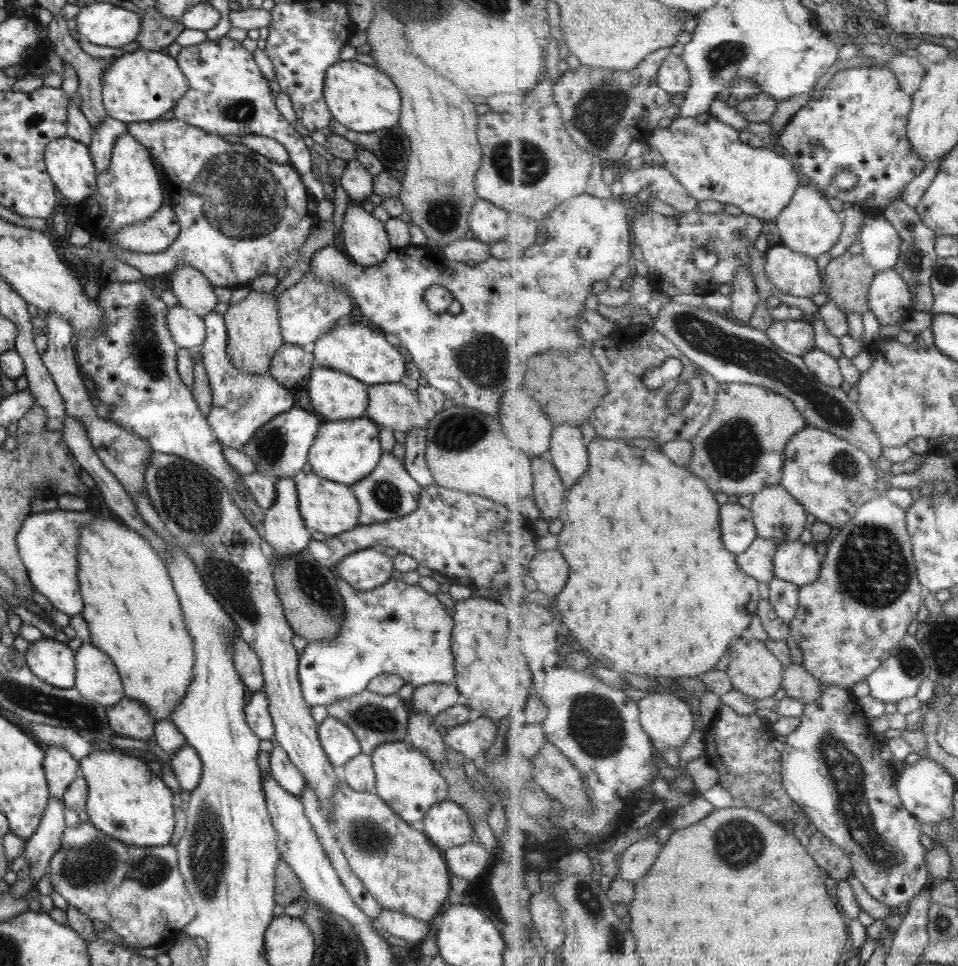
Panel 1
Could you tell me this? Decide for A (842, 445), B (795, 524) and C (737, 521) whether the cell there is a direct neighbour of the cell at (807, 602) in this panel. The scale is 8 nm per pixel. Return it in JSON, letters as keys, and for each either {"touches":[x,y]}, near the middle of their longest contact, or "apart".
{"A":{"touches":[857,510]},"B":"apart","C":"apart"}

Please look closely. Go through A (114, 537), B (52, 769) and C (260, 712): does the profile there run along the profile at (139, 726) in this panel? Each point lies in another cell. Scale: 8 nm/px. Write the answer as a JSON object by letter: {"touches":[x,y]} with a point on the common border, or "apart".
{"A":{"touches":[141,705]},"B":"apart","C":"apart"}

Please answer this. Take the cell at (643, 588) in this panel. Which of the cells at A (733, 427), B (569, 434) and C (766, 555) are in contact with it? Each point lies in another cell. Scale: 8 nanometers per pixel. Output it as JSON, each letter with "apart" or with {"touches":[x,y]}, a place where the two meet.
{"A":{"touches":[702,479]},"B":{"touches":[585,472]},"C":{"touches":[744,570]}}

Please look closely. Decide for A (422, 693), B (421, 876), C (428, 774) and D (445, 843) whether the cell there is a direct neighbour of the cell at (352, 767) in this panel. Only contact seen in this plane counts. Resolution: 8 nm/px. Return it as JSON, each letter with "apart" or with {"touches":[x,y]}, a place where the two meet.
{"A":"apart","B":{"touches":[354,789]},"C":{"touches":[373,772]},"D":"apart"}

